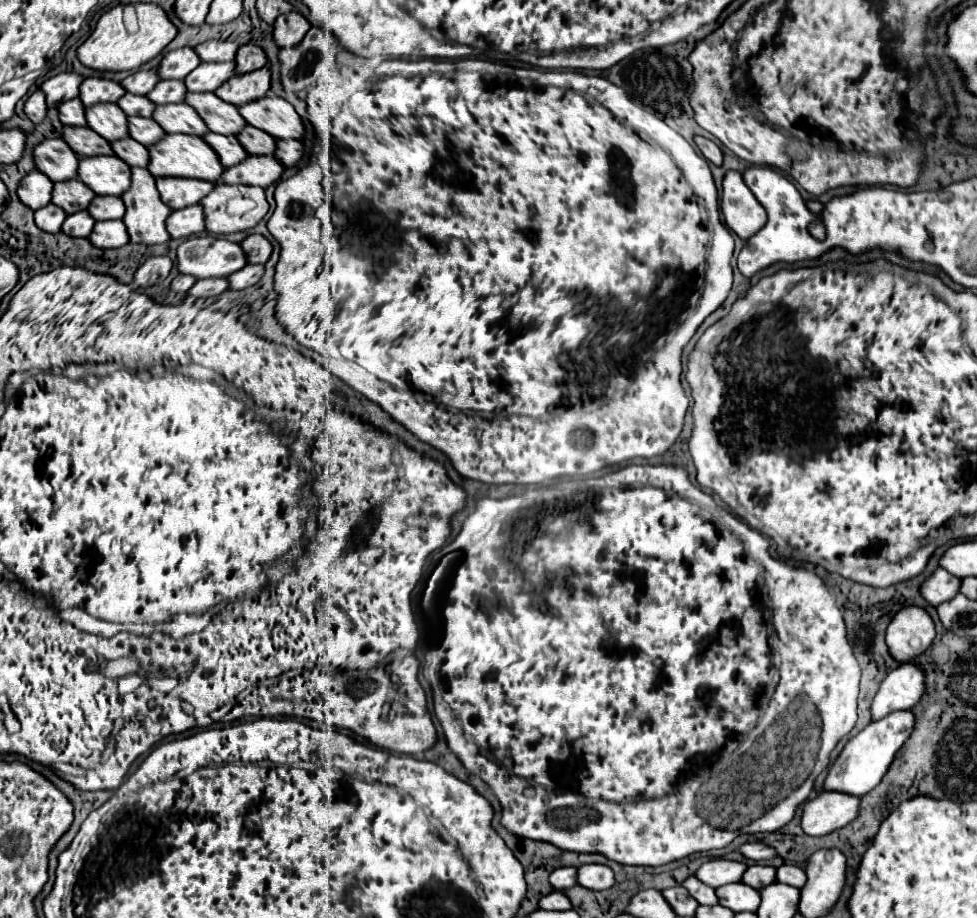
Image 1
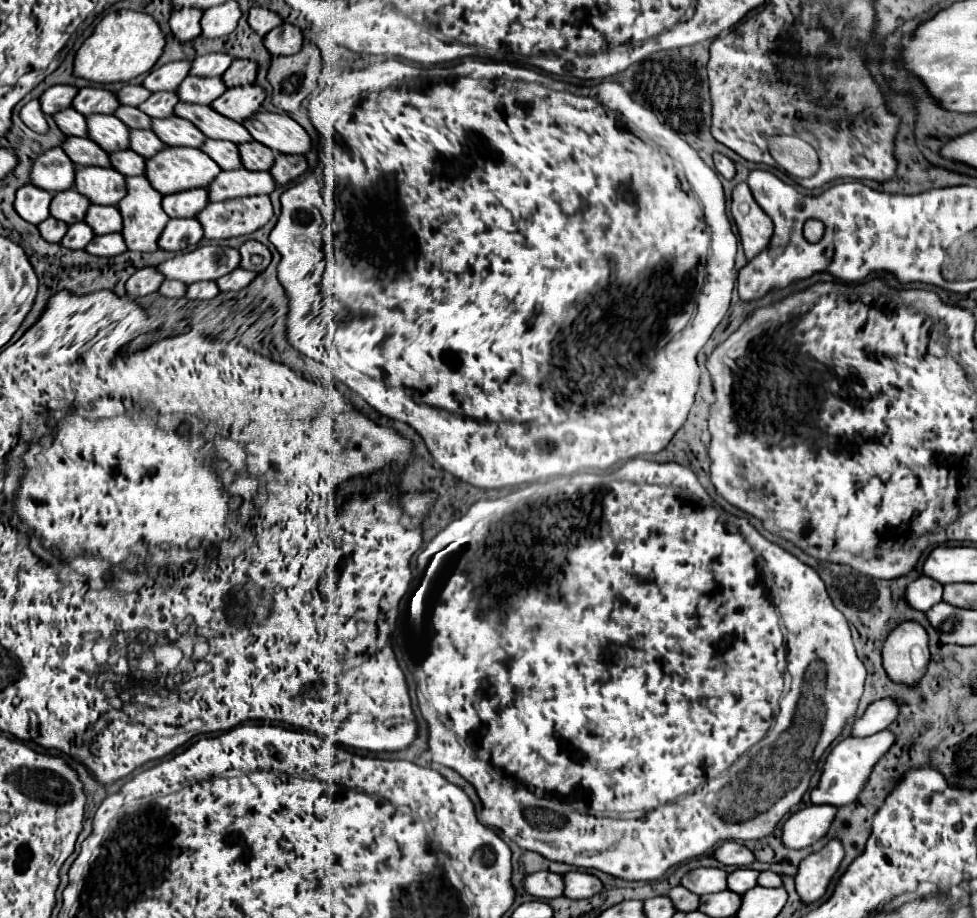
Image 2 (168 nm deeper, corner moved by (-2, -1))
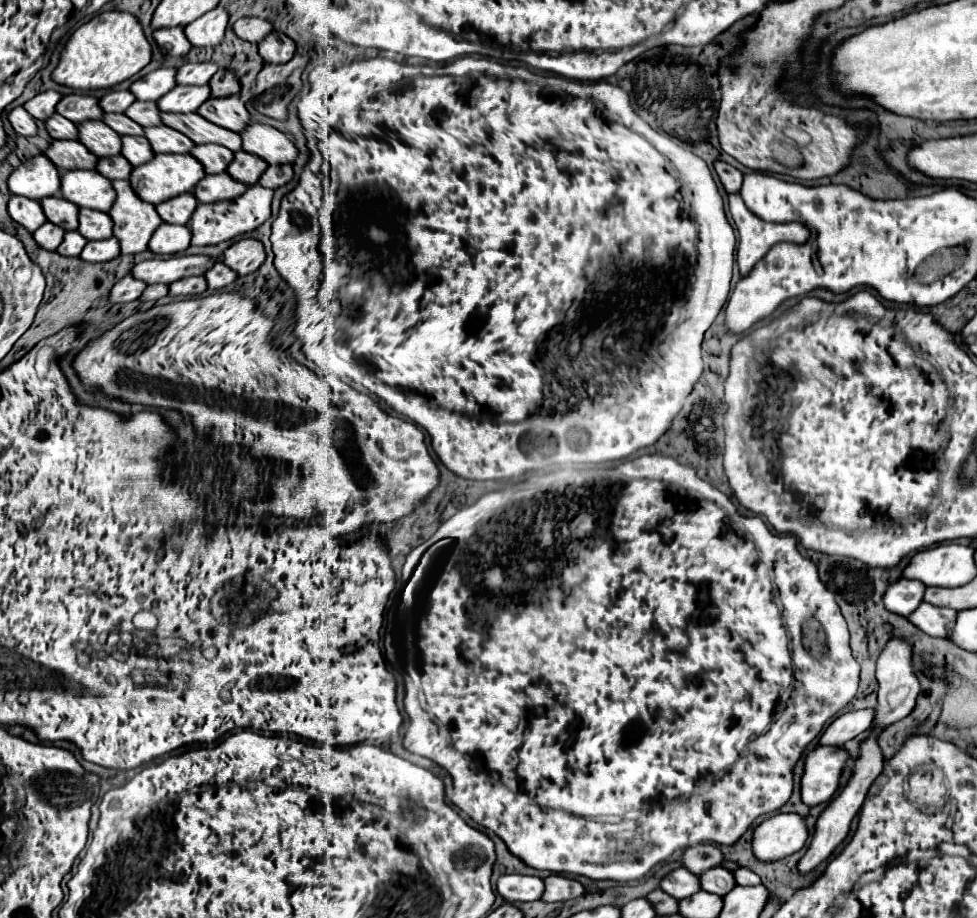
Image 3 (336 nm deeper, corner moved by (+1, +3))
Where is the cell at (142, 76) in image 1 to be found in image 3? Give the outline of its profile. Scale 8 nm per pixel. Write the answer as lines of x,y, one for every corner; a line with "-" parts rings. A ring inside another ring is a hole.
112,91
106,93
98,105
104,113
124,113
128,109
128,105
132,105
134,95
130,95
130,91

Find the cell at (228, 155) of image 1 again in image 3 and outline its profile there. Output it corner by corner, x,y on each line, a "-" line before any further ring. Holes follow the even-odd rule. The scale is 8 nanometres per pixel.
194,145
190,155
202,163
202,167
208,175
226,171
230,161
234,159
234,153
226,147
220,147
220,145

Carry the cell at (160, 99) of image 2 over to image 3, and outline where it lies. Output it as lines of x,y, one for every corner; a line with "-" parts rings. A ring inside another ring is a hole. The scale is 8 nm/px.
134,101
128,109
126,109
126,115
136,121
138,125
142,127
154,127
160,123
160,111
156,107
156,103
152,101

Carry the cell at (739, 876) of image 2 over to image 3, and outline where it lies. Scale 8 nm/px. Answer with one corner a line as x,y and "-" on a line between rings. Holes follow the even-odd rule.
712,867
698,875
698,883
702,885
702,891
714,893
714,895
726,895
736,883
728,869
724,867

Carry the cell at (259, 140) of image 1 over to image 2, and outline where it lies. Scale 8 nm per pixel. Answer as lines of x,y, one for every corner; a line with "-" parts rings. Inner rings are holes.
257,141
239,145
239,153
241,153
243,167
253,169
253,171
269,171
275,161
273,149
265,149
265,145
261,145

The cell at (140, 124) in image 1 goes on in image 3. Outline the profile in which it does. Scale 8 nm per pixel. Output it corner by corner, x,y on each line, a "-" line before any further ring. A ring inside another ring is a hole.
122,137
122,157
130,161
132,167
138,167
154,157
146,137

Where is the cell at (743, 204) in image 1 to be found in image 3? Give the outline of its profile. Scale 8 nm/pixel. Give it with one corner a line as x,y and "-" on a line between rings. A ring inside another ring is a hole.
736,193
736,195
730,195
728,197
730,201
730,213
732,213
732,219
734,219
734,225
738,229
738,247
736,247
736,263
738,263
738,269
740,269
740,275
746,277
752,267
768,253
768,249
778,243
778,241
792,241
792,243
804,243
808,239
808,229
800,223
766,223
762,219
758,219
754,213
750,213
742,201
742,197

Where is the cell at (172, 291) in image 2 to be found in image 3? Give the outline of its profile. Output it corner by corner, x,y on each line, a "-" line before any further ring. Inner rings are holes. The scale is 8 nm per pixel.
148,285
148,289
142,293
140,301
156,301
160,297
168,295
168,287
166,285

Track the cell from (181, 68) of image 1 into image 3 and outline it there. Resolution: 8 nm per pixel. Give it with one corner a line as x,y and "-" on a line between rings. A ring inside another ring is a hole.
156,69
146,77
134,81
130,85
130,93
136,97
136,101
156,101
174,89
174,77
176,69

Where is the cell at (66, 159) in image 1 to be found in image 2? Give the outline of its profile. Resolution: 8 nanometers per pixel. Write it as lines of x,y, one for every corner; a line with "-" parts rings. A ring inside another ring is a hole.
61,147
41,153
31,169
31,183
47,191
65,191
73,187
75,165

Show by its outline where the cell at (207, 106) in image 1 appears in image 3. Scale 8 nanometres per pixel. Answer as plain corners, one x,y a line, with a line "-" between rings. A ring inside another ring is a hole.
160,113
160,119
162,119
162,125
166,125
178,133
184,133
196,145
214,143
214,145
222,145
234,153
242,149
242,141
240,141
238,133
232,133
218,125
212,125
210,121
204,121
204,117
200,117
198,113
186,113
186,115

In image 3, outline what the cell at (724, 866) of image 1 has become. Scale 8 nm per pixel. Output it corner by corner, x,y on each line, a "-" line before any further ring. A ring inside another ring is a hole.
674,869
670,871
662,881
660,881
660,889
664,893
668,893
670,897
674,899
686,899
694,893
700,891
700,885
698,885
698,875
686,871
686,869

